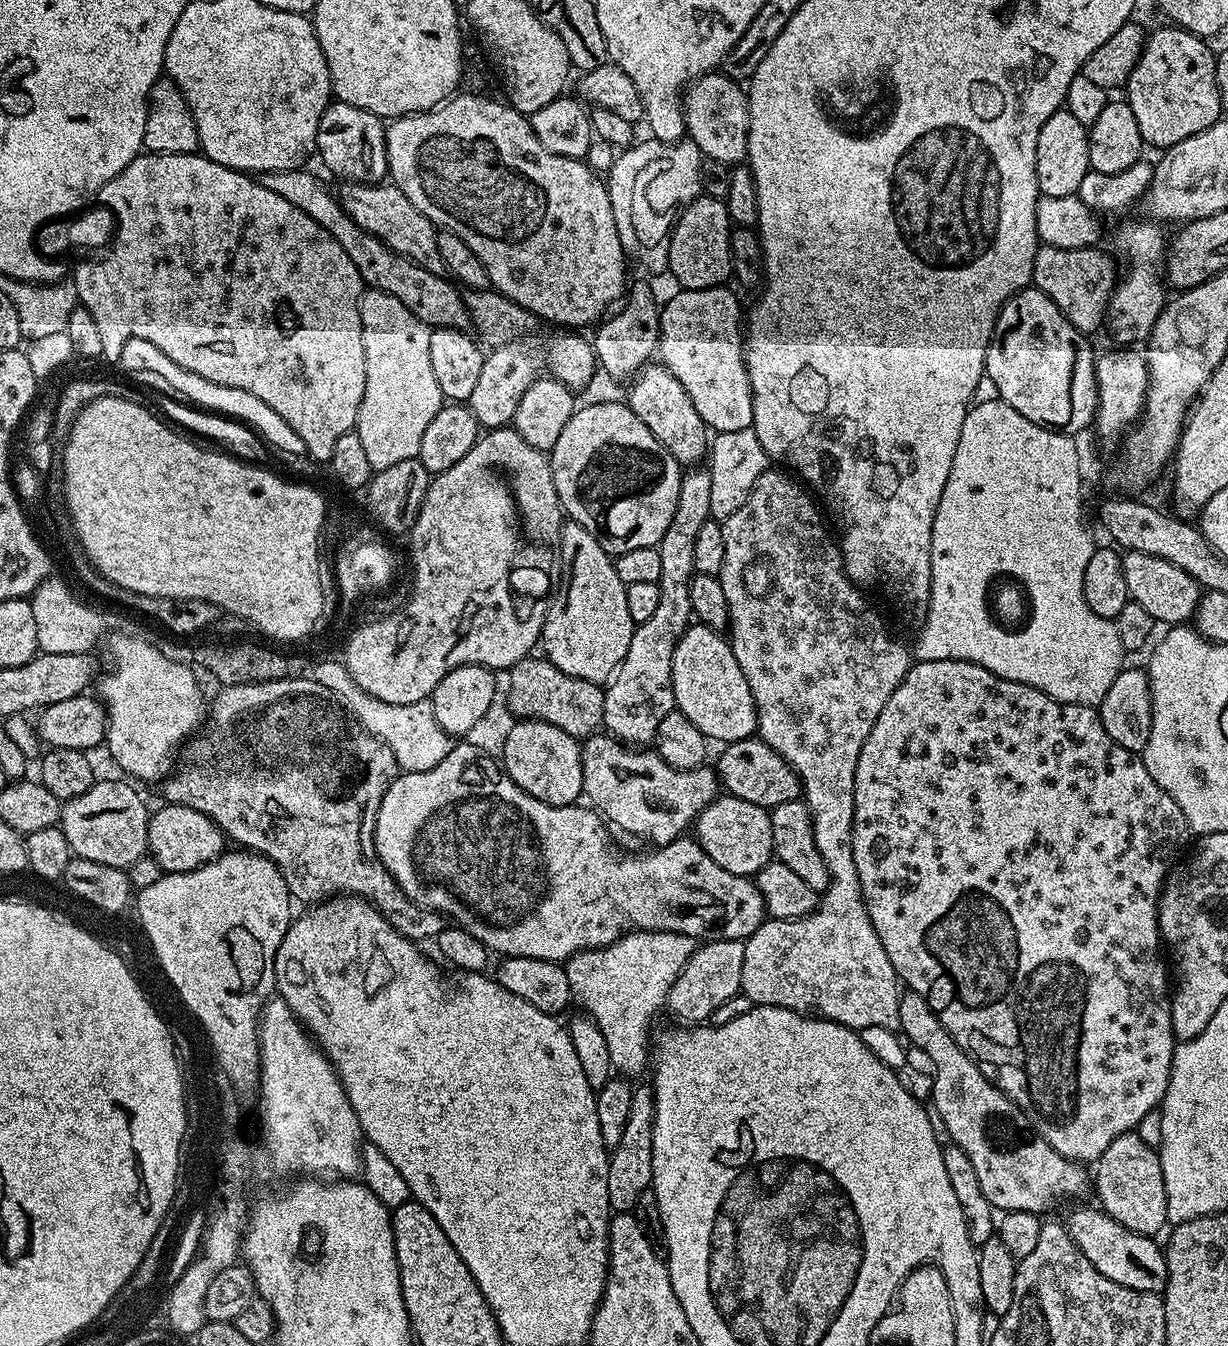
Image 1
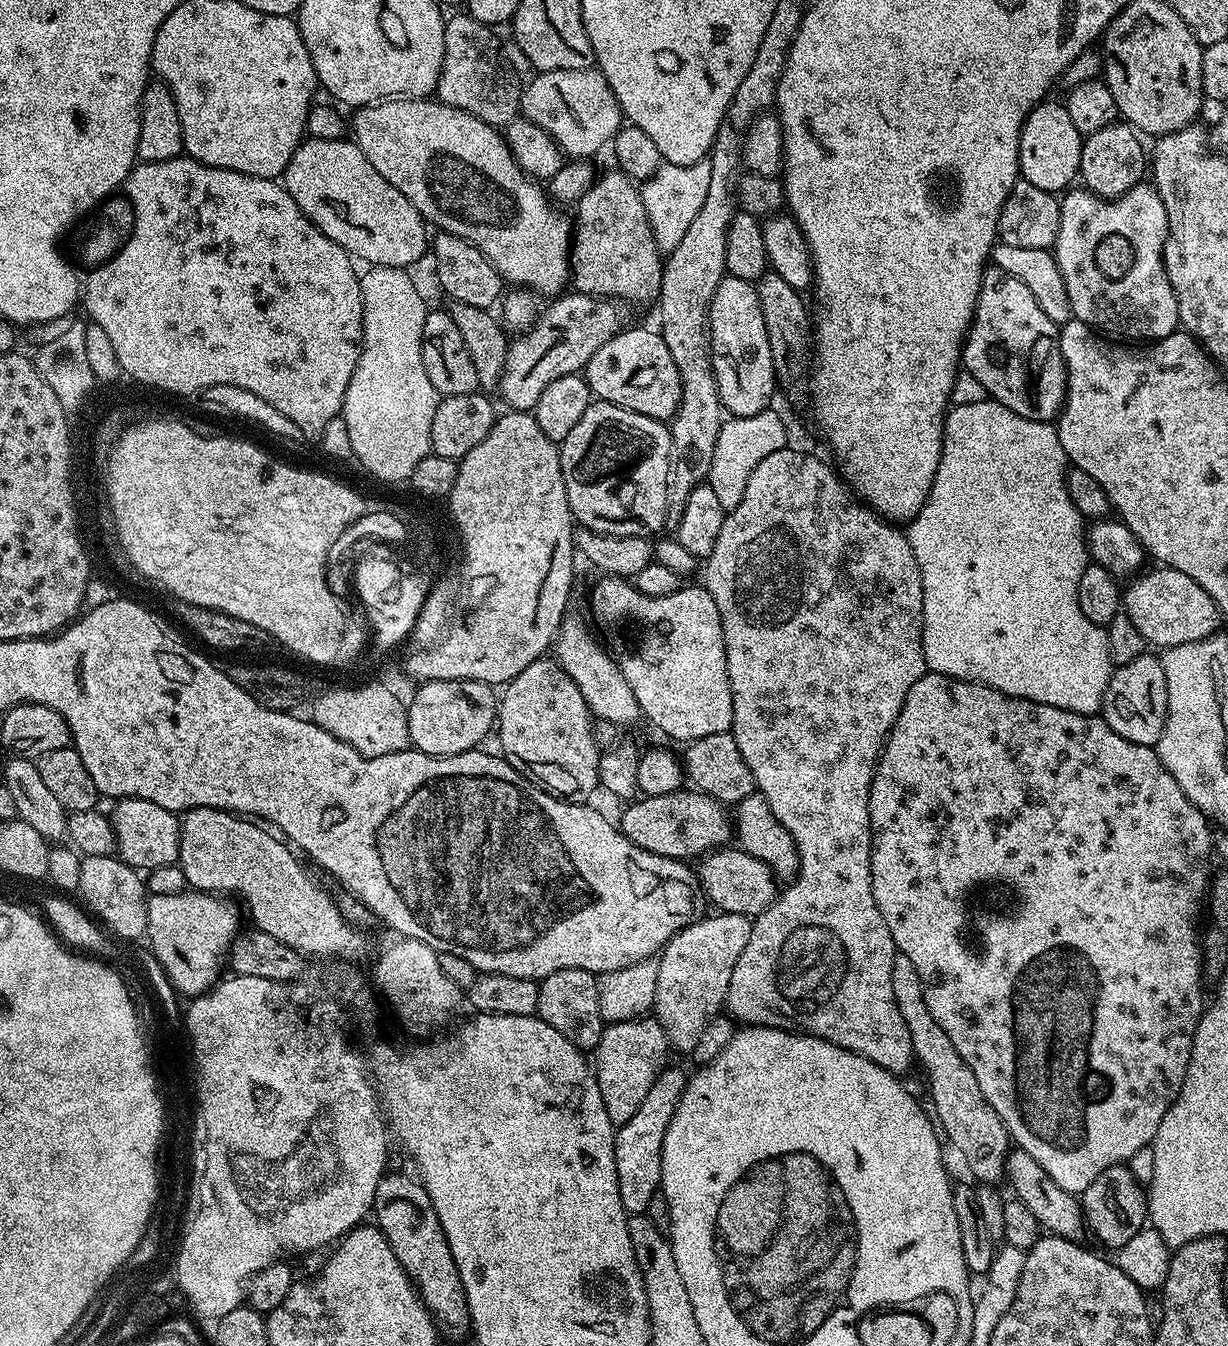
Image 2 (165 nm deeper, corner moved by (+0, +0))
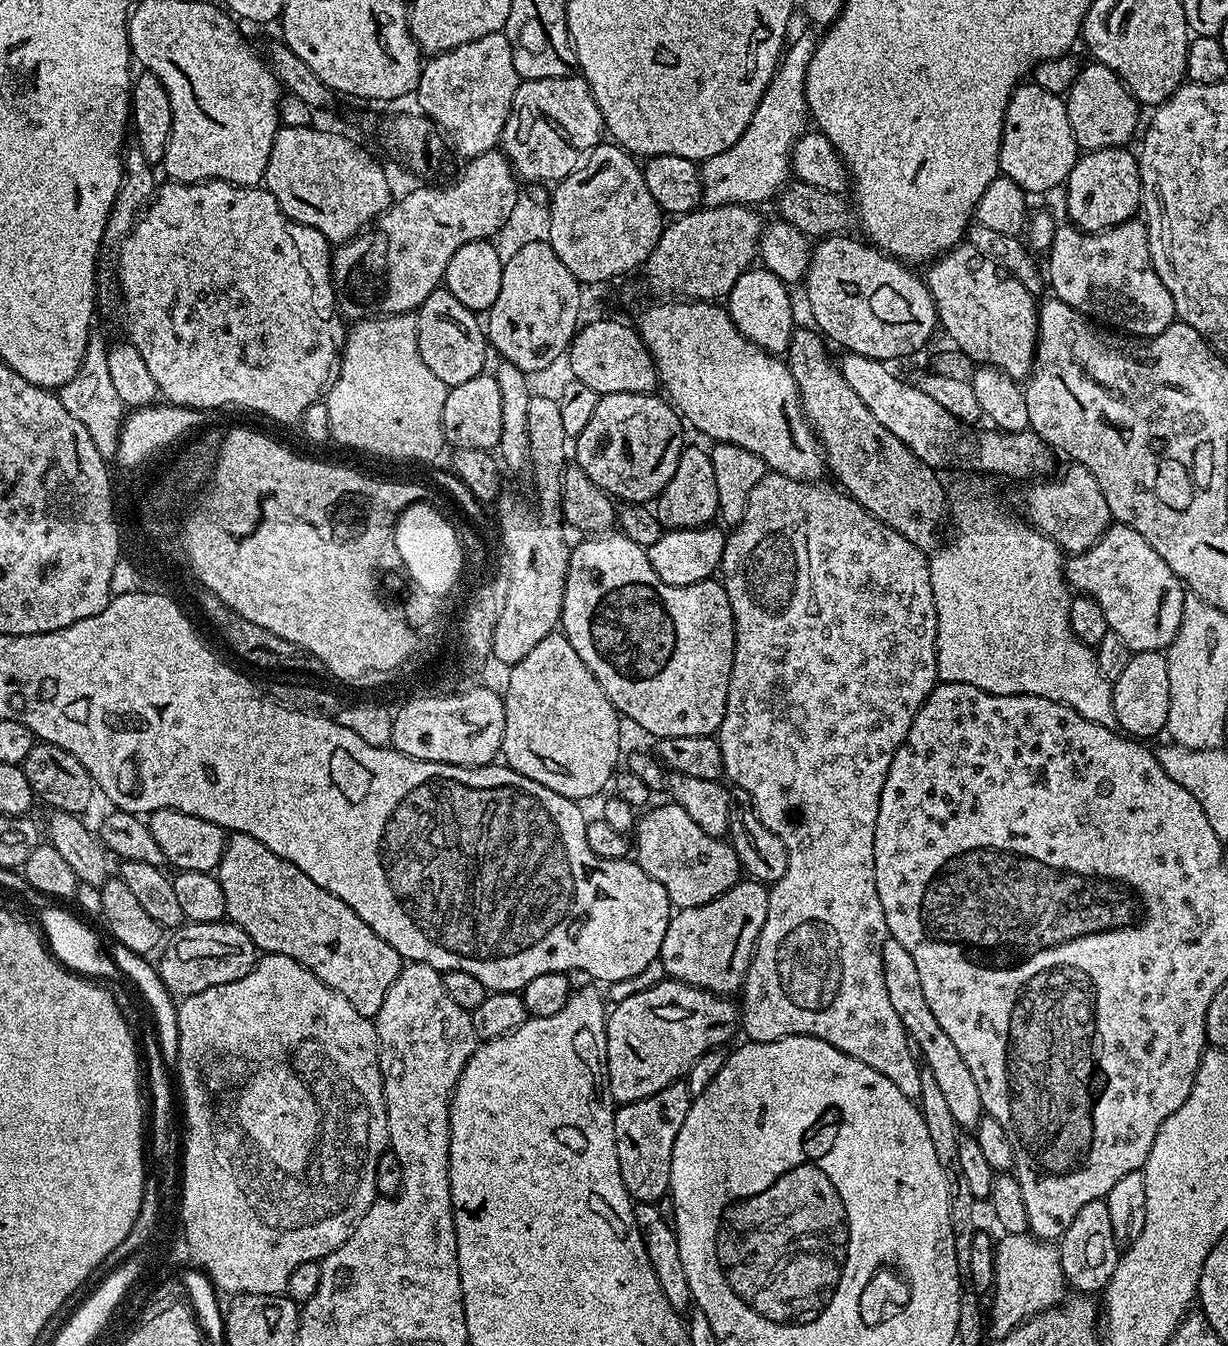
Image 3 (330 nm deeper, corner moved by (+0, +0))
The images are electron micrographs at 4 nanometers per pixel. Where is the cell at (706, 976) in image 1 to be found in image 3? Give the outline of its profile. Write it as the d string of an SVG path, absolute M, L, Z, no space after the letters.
M751 878L741 879L730 890L726 890L718 898L706 902L702 906L681 908L668 923L666 938L662 938L660 961L665 973L671 979L681 980L695 988L704 988L717 994L736 994L743 989L744 975L752 961L752 952L756 948L756 939L762 930L762 922L766 922L766 906L768 905L768 888L761 881Z

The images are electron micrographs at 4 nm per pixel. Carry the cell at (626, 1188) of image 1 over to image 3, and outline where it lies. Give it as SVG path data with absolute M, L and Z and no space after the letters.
M679 1079L670 1086L658 1090L658 1094L650 1094L650 1098L621 1104L616 1108L614 1142L618 1146L618 1166L622 1170L622 1182L628 1193L632 1195L633 1201L656 1204L660 1198L669 1195L670 1162L674 1154L674 1138L678 1138L678 1130L682 1130L682 1122L686 1122L686 1114L690 1110L693 1099L688 1092L687 1083Z

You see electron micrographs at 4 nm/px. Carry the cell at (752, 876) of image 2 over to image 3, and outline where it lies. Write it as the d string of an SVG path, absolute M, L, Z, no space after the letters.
M665 802L649 807L636 821L634 859L650 878L662 882L670 902L677 909L702 906L730 890L741 879L740 859L731 843L706 834L682 806Z

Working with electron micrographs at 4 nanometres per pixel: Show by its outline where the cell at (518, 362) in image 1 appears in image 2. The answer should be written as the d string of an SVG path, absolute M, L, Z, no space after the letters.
M568 290L549 304L552 305L539 313L531 328L509 343L498 392L513 411L533 411L550 382L575 376L587 368L595 352L621 331L621 305L615 299Z

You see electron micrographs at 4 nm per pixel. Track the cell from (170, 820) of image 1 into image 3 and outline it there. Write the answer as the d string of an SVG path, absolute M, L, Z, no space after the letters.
M233 832L227 837L215 878L226 898L225 917L237 924L261 953L294 958L330 990L342 994L358 1014L374 1018L382 1010L386 990L398 978L402 961L390 946L346 902L306 878L298 866L278 858L250 834Z

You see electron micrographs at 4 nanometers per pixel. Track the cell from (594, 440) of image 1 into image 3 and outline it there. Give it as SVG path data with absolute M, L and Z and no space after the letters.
M643 392L601 396L594 418L574 438L575 467L582 469L594 486L625 504L647 505L655 501L670 482L686 444L680 413L663 395L656 395Z

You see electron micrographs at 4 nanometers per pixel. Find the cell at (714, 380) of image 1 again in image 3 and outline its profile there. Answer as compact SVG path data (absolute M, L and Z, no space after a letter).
M753 266L734 282L726 297L726 307L734 326L754 346L763 352L784 354L794 331L792 324L792 296L789 285L783 284L763 266Z

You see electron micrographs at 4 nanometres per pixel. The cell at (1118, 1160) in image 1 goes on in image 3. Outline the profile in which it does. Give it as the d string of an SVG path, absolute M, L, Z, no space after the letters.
M1107 1199L1086 1202L1086 1206L1074 1214L1074 1222L1070 1222L1060 1237L1058 1247L1058 1266L1064 1272L1067 1287L1080 1294L1103 1293L1118 1266L1122 1251L1114 1234L1114 1225L1110 1223Z

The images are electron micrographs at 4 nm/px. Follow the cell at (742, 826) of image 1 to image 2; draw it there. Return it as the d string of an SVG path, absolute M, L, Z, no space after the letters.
M681 790L674 794L658 794L636 798L618 819L620 833L634 846L642 846L659 856L687 861L688 856L703 857L723 848L733 839L734 824L725 805L699 790Z

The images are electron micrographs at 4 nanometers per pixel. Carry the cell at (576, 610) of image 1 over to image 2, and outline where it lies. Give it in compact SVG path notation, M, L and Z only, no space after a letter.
M565 615L554 641L554 656L562 670L566 670L566 674L574 678L574 686L582 690L582 698L586 698L586 706L596 720L605 720L621 730L627 730L631 724L641 723L642 713L638 698L634 698L630 682L622 678L622 670L616 665L609 649L601 643L597 633L587 623L584 625L578 617L572 615Z

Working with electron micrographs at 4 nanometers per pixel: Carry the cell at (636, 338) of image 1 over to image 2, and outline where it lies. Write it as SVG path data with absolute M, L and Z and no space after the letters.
M611 170L605 176L597 175L592 185L580 200L574 204L576 210L576 220L574 216L574 231L572 233L572 251L570 253L570 280L574 285L575 291L584 292L587 296L602 296L605 298L615 298L617 301L625 302L629 300L632 304L644 304L647 300L655 301L660 294L660 283L664 273L664 260L659 246L654 242L654 234L650 230L650 222L646 218L646 206L642 206L639 187L629 180L623 172Z

